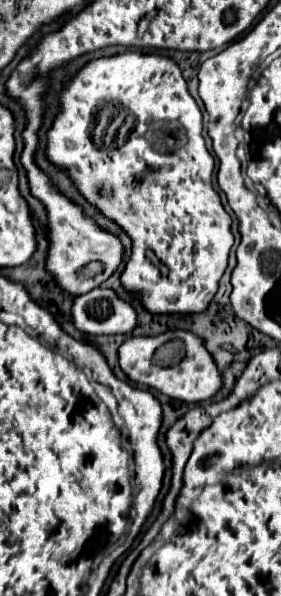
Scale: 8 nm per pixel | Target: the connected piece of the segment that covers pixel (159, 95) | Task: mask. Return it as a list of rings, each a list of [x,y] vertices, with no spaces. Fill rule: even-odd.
[[[121,52],[115,56],[107,56],[107,58],[95,58],[95,60],[87,62],[79,72],[75,72],[75,76],[63,86],[63,90],[59,92],[59,106],[61,106],[61,110],[55,116],[55,120],[47,132],[45,156],[51,164],[55,164],[57,168],[61,168],[67,174],[67,178],[73,182],[73,186],[79,190],[79,194],[91,206],[95,206],[107,220],[121,226],[121,230],[131,238],[131,256],[129,256],[129,260],[119,276],[121,286],[127,292],[135,294],[139,298],[139,302],[143,304],[143,308],[151,314],[199,314],[199,312],[205,312],[209,302],[213,300],[213,296],[217,292],[217,284],[227,268],[229,250],[233,246],[233,234],[231,234],[231,218],[225,212],[219,194],[211,186],[211,174],[213,174],[215,162],[213,162],[213,156],[207,152],[205,140],[201,136],[203,114],[187,90],[187,82],[181,74],[181,68],[171,58],[159,56],[159,54]],[[149,250],[153,252],[157,262],[147,258]]]

